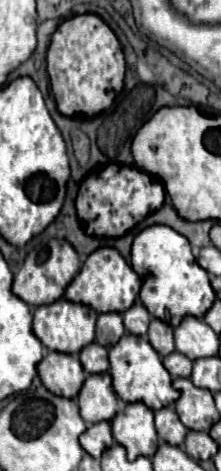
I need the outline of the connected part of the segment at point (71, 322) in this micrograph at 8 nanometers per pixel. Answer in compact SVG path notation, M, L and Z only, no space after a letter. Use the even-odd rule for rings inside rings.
M58 299L52 305L36 307L32 331L36 331L36 337L40 339L40 343L44 343L46 349L74 355L74 353L80 353L88 343L94 341L96 317L98 317L98 313L92 311L92 307L84 307L84 305L72 303L68 299Z

